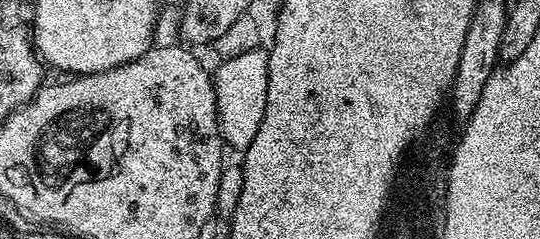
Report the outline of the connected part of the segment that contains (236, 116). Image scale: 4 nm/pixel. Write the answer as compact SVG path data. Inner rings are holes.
M263 48L245 51L235 57L224 59L218 70L214 71L219 133L228 147L246 150L252 144L264 120L265 102L268 100L267 53Z

